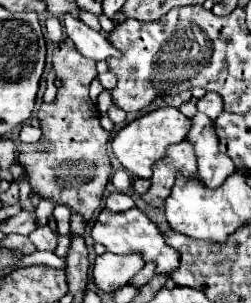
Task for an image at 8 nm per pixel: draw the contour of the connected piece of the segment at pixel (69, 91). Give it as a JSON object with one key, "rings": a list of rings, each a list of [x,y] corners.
{"rings":[[[64,37],[54,49],[52,65],[56,77],[62,81],[62,87],[58,89],[54,103],[42,103],[38,109],[41,139],[32,145],[20,143],[16,159],[28,173],[32,191],[40,199],[48,199],[54,205],[64,205],[70,209],[70,213],[82,215],[84,223],[90,223],[112,177],[112,165],[108,159],[110,133],[100,127],[100,113],[96,103],[88,97],[88,87],[98,75],[96,63],[78,53],[74,43]]]}

